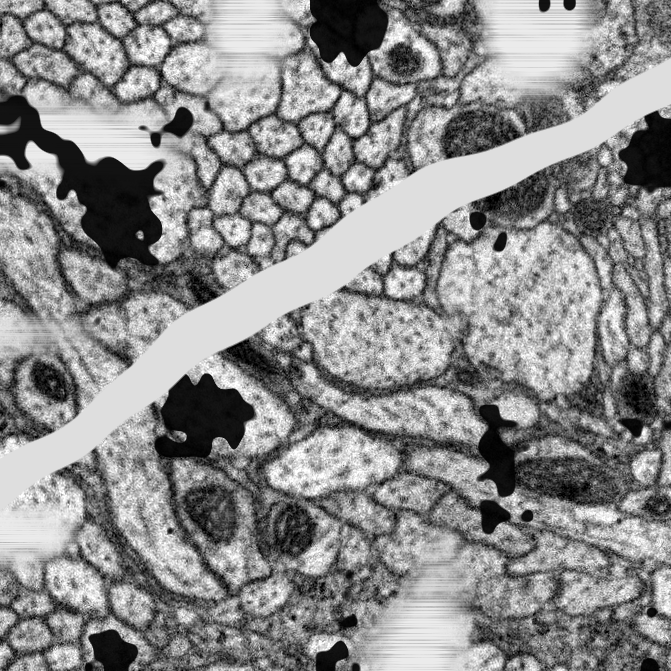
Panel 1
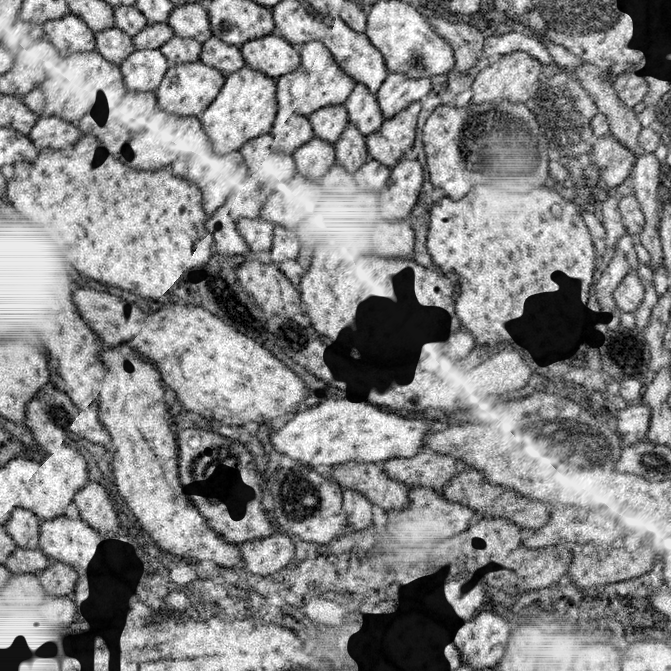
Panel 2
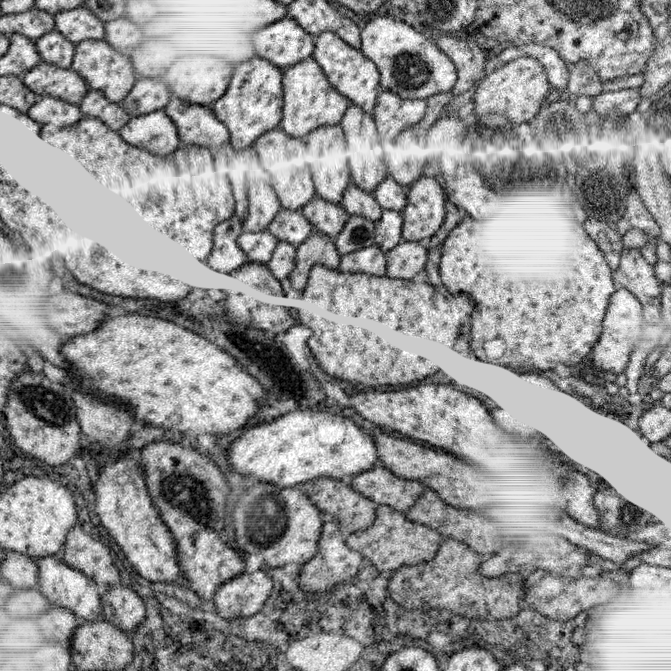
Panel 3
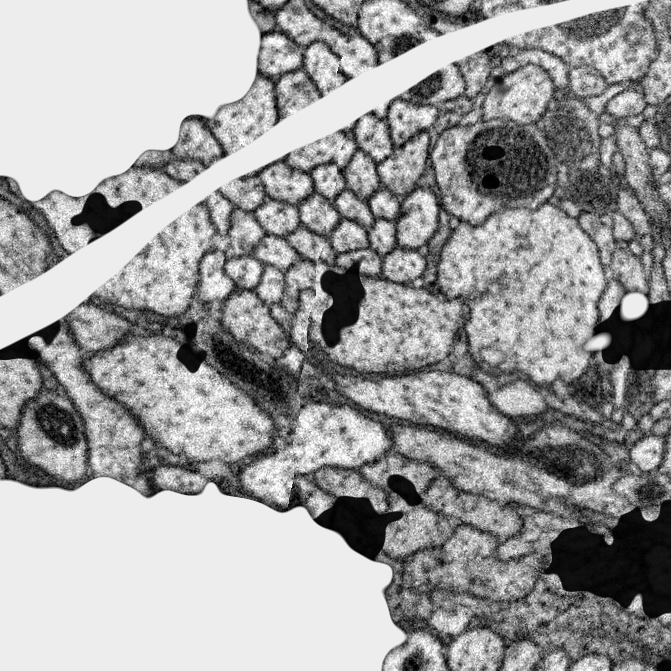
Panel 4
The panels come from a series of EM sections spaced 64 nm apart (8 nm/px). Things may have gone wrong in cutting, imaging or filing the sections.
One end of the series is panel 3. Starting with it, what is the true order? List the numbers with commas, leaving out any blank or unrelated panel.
3, 4, 1, 2

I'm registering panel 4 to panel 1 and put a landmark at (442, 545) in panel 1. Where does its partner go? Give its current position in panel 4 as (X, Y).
(443, 526)

